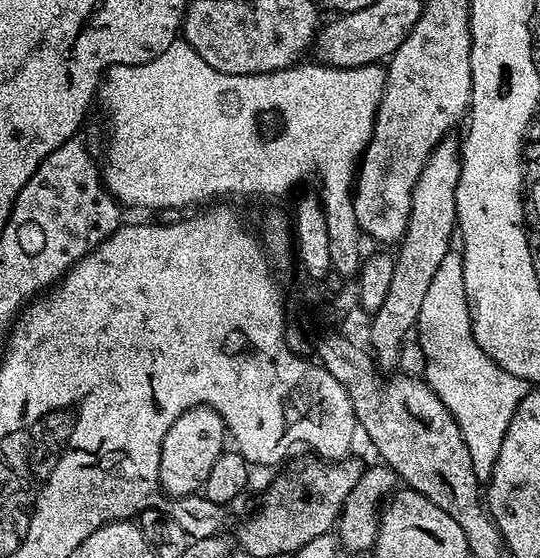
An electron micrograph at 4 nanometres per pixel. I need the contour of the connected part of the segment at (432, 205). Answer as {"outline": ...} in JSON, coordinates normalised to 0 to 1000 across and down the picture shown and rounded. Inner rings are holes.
{"outline":[[[843,244],[819,247],[809,258],[809,265],[794,280],[794,287],[787,294],[787,301],[780,305],[780,315],[765,337],[754,407],[746,425],[735,435],[735,446],[730,450],[731,471],[728,473],[728,496],[720,507],[720,525],[715,527],[713,539],[706,545],[702,557],[685,565],[683,570],[687,575],[687,620],[683,618],[683,627],[693,640],[696,658],[704,665],[724,667],[733,661],[730,656],[737,652],[739,640],[746,634],[746,611],[759,602],[761,590],[767,584],[770,590],[778,582],[794,507],[802,504],[809,480],[817,480],[817,466],[824,466],[824,459],[839,446],[835,425],[841,428],[846,419],[843,375],[846,373],[846,330],[856,299],[852,249],[843,249]]]}

